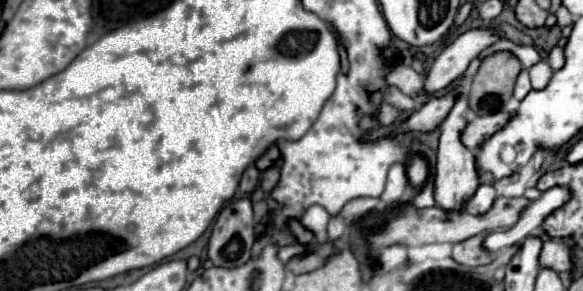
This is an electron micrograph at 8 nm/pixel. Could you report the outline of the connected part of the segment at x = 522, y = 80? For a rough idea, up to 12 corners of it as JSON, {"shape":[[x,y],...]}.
{"shape":[[522,70],[514,86],[514,98],[522,100],[530,90],[528,70]]}

